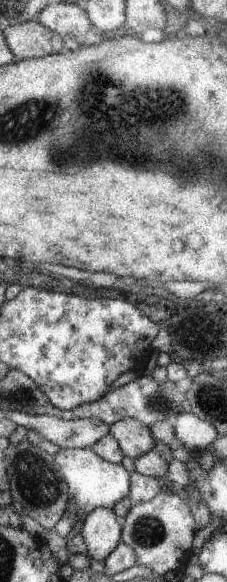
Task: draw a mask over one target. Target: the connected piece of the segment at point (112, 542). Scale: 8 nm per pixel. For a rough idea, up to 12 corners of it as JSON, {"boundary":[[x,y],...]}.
{"boundary":[[98,508],[79,531],[89,556],[102,564],[123,541],[113,509]]}

